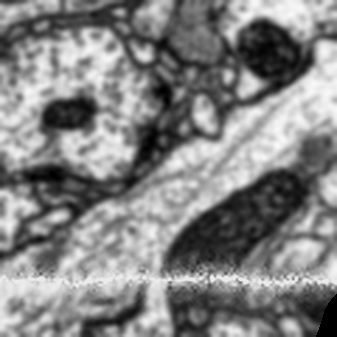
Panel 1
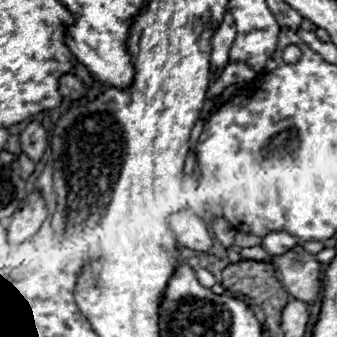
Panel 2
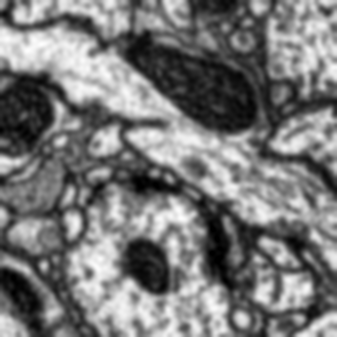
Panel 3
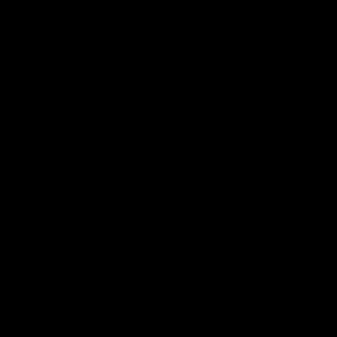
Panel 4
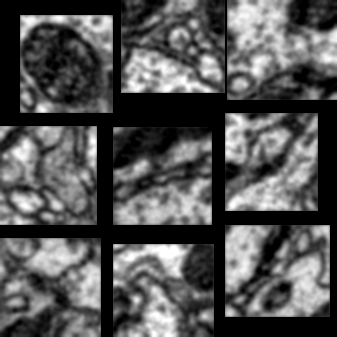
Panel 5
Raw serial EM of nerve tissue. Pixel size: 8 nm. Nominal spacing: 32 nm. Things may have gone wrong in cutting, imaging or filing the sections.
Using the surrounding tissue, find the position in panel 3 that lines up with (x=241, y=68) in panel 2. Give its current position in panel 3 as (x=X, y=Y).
(x=242, y=260)

